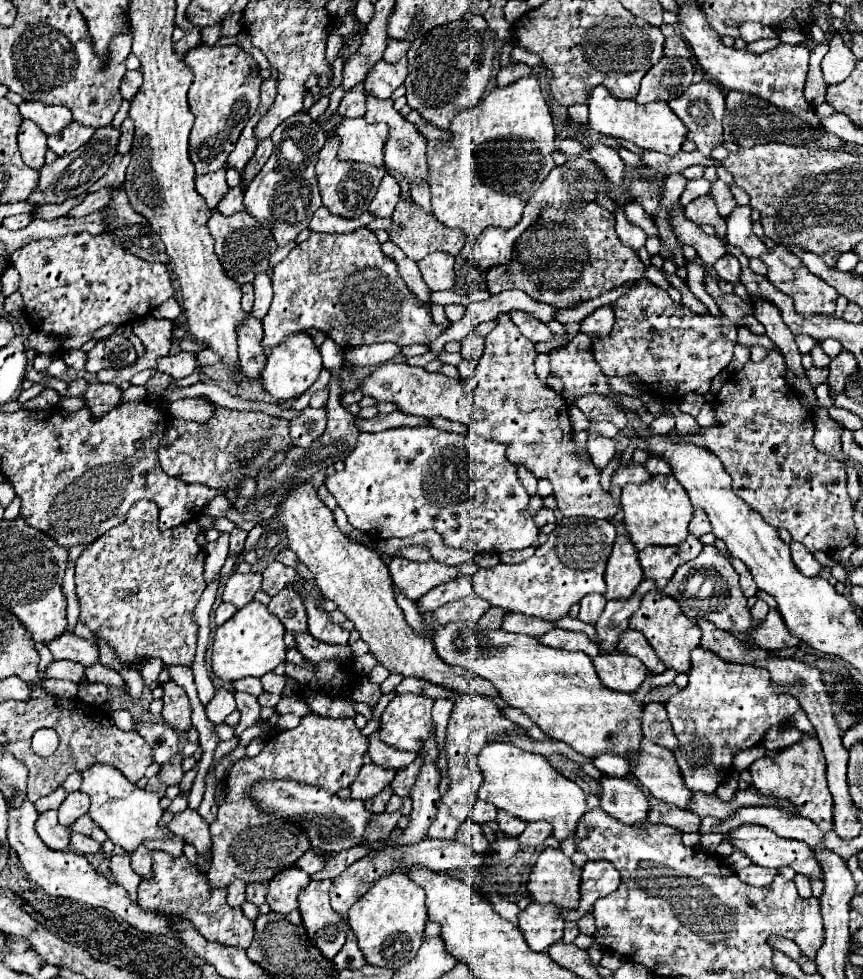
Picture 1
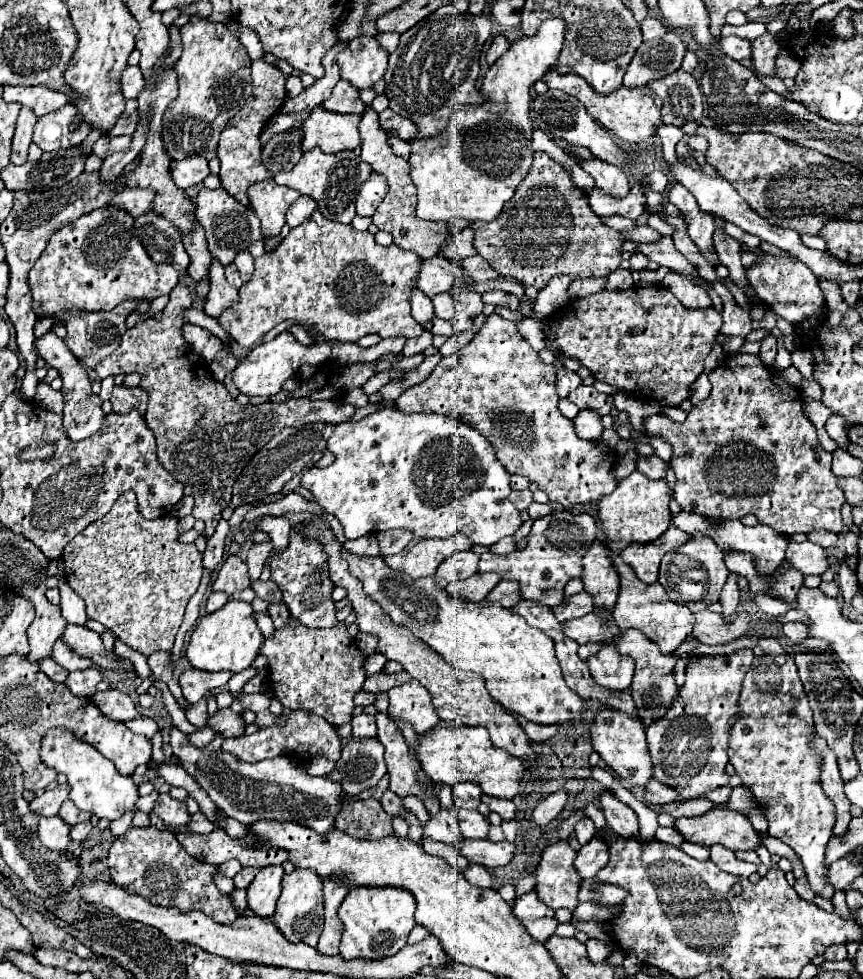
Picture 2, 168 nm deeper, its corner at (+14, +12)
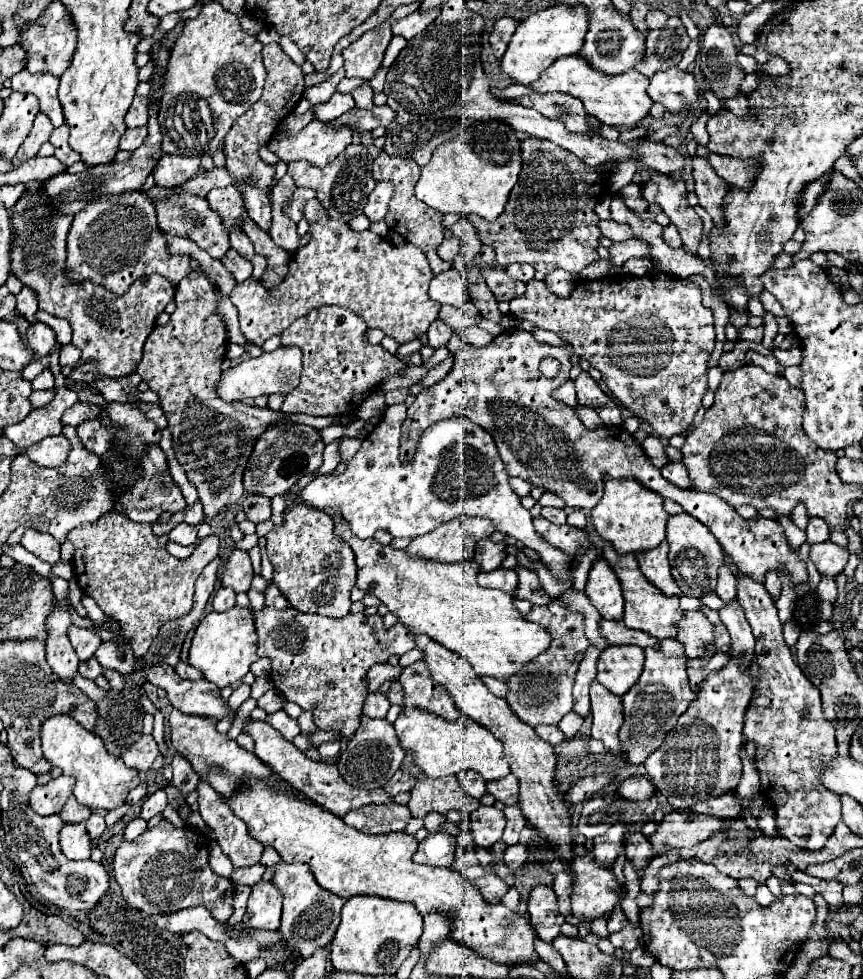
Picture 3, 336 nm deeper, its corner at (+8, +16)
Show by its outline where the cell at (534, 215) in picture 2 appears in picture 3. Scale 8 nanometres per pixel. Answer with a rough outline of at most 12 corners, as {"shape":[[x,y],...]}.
{"shape":[[535,136],[501,216],[470,214],[499,266],[599,260],[601,168]]}

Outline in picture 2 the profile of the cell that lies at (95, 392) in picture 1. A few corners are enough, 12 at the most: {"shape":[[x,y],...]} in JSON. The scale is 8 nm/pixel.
{"shape":[[47,332],[39,358],[63,378],[63,428],[71,440],[103,424],[101,398],[65,342]]}

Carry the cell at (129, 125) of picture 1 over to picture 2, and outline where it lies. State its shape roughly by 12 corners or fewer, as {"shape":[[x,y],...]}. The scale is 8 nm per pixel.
{"shape":[[127,100],[107,136],[133,134],[137,126],[137,100]]}

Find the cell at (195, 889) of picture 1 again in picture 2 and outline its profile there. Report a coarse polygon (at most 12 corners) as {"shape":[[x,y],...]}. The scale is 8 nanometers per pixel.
{"shape":[[129,828],[107,864],[151,904],[239,916],[171,832]]}

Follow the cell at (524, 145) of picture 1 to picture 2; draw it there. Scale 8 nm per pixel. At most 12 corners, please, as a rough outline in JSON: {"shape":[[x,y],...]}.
{"shape":[[545,20],[489,68],[481,104],[411,142],[421,220],[491,222],[527,176]]}

